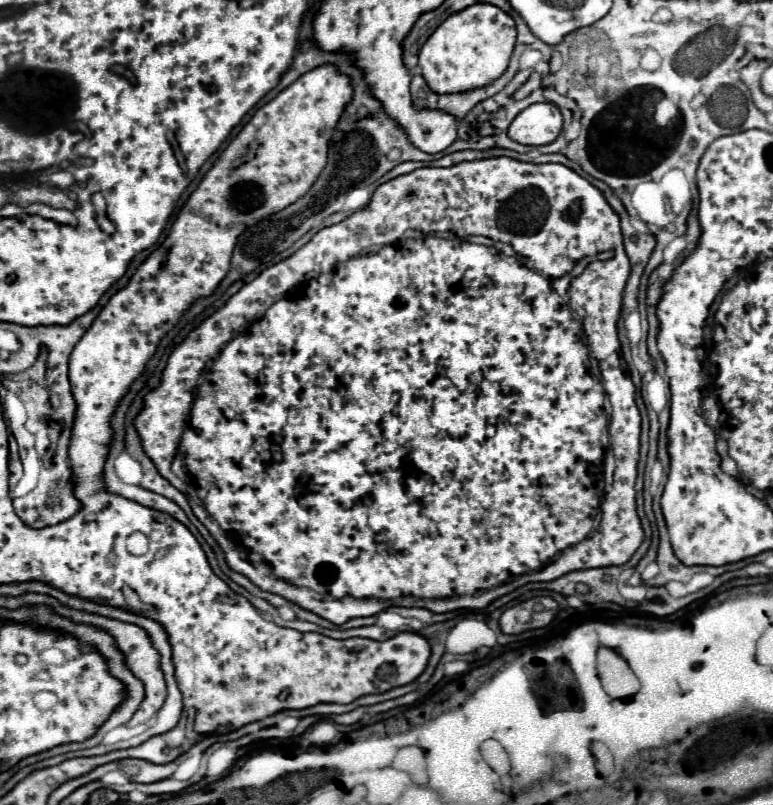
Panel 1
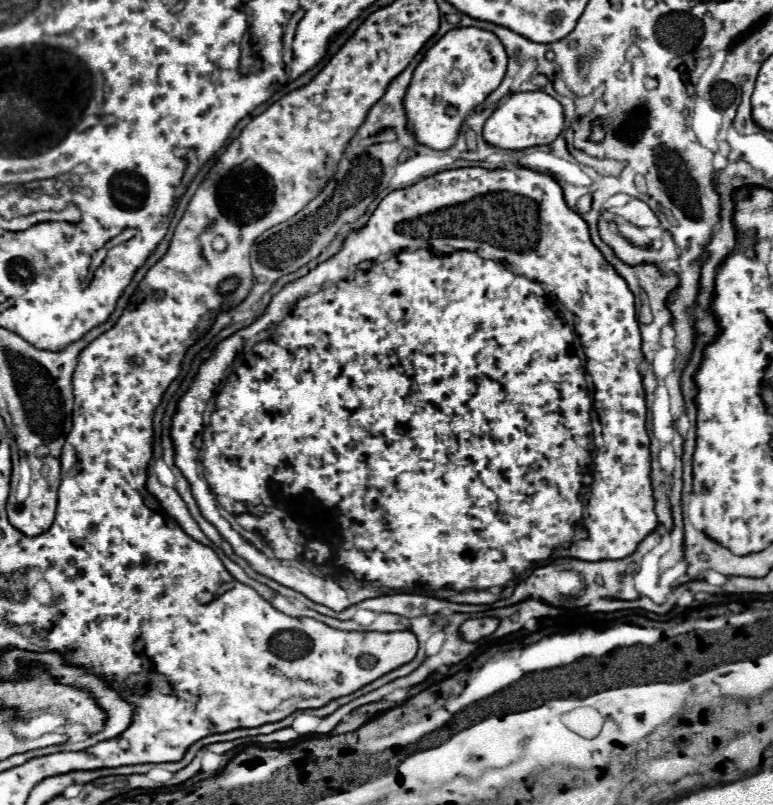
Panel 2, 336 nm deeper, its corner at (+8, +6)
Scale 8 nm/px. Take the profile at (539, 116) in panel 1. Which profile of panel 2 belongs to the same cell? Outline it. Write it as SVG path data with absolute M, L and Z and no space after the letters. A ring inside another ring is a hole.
M544 90L534 92L514 92L502 100L502 104L492 112L484 124L484 140L502 150L526 150L532 146L552 144L564 128L564 108L562 104L546 94Z

